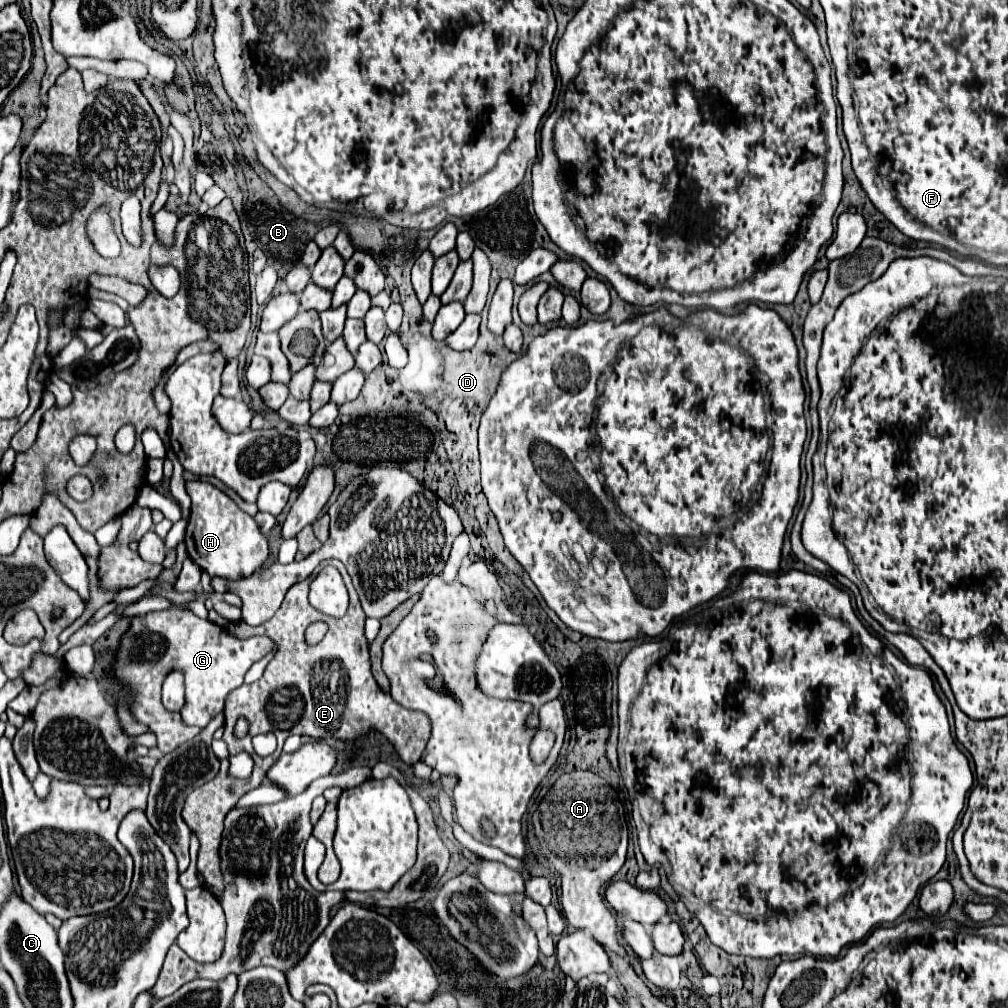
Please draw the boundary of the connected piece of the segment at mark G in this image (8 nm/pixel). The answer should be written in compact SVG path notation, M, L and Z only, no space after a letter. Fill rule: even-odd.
M170 608L162 612L148 612L148 618L136 618L132 622L130 630L122 638L112 674L134 690L136 702L132 706L132 714L156 734L158 750L168 754L182 742L194 738L200 728L206 728L214 716L224 712L226 694L242 686L248 668L264 658L272 646L274 642L266 636L236 638L226 628L210 620L196 618L182 608ZM170 670L182 670L186 676L186 706L180 712L182 718L176 712L166 712L160 702L160 686Z

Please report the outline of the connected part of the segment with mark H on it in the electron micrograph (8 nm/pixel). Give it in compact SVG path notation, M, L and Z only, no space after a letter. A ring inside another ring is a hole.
M186 482L186 492L192 498L192 514L188 520L184 540L188 542L190 558L210 576L238 580L254 574L254 570L258 570L270 554L268 540L262 534L262 530L258 530L254 518L242 512L232 498L228 498L210 482Z

